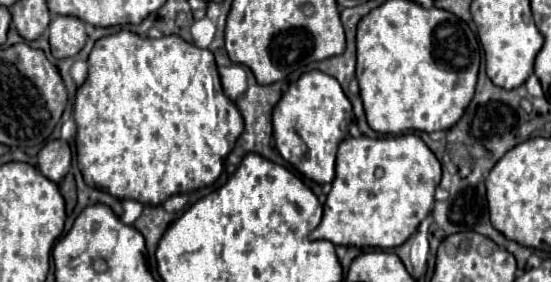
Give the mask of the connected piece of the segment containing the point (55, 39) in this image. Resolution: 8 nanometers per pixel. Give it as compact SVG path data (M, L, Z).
M55 16L49 24L49 44L55 58L75 56L85 46L85 24L73 16Z

